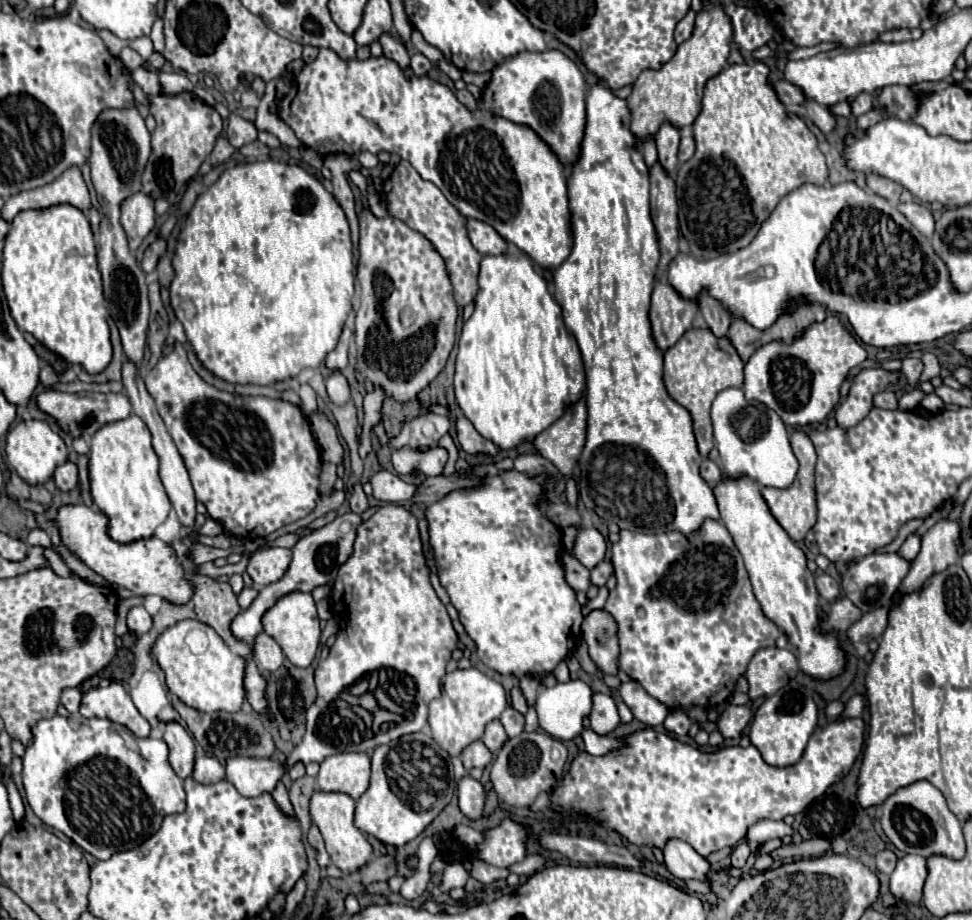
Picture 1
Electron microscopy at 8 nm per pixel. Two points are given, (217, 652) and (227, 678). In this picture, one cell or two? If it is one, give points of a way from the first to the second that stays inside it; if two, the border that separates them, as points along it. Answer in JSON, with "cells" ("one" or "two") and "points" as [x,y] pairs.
{"cells":"one","points":[[222,666]]}

